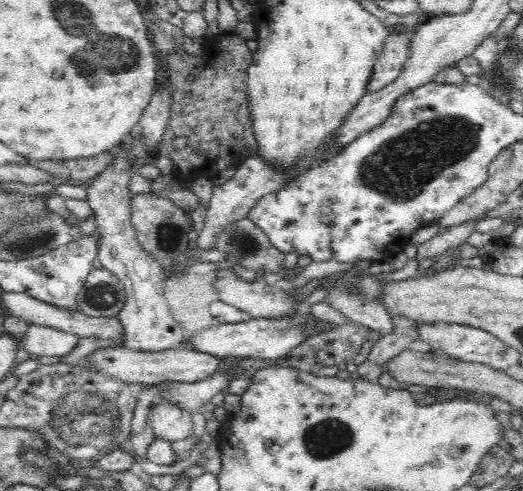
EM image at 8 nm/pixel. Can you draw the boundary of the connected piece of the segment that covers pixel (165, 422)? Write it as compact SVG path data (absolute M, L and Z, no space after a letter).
M169 399L153 401L148 409L146 424L156 439L177 442L188 438L194 429L192 411Z

